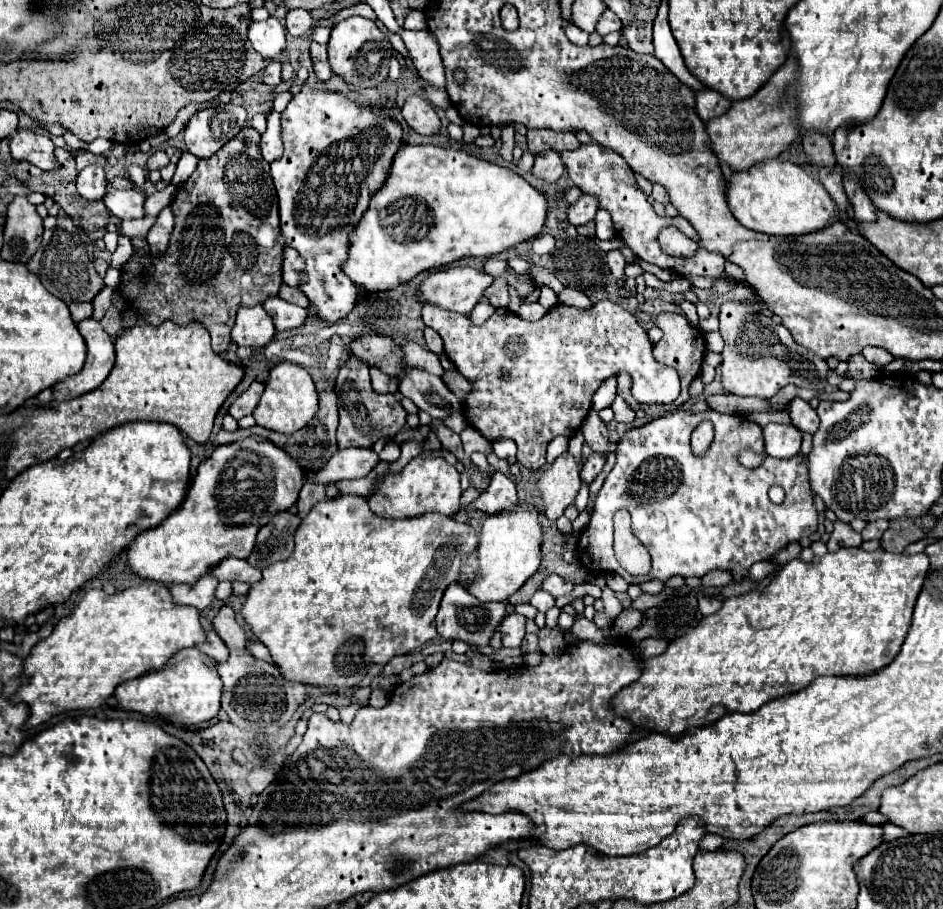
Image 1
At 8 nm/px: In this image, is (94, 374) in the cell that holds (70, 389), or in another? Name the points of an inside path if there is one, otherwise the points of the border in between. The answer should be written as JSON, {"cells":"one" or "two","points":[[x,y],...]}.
{"cells":"one","points":[[85,385]]}

